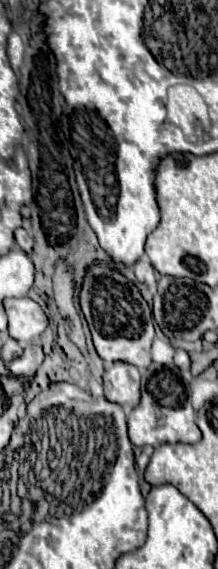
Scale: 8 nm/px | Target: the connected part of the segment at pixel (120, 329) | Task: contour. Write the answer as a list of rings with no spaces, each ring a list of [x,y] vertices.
[[[93,264],[81,288],[81,310],[89,324],[97,354],[105,362],[127,362],[137,368],[151,364],[151,340],[155,336],[155,320],[149,304],[143,300],[135,284],[123,274],[101,264]]]

